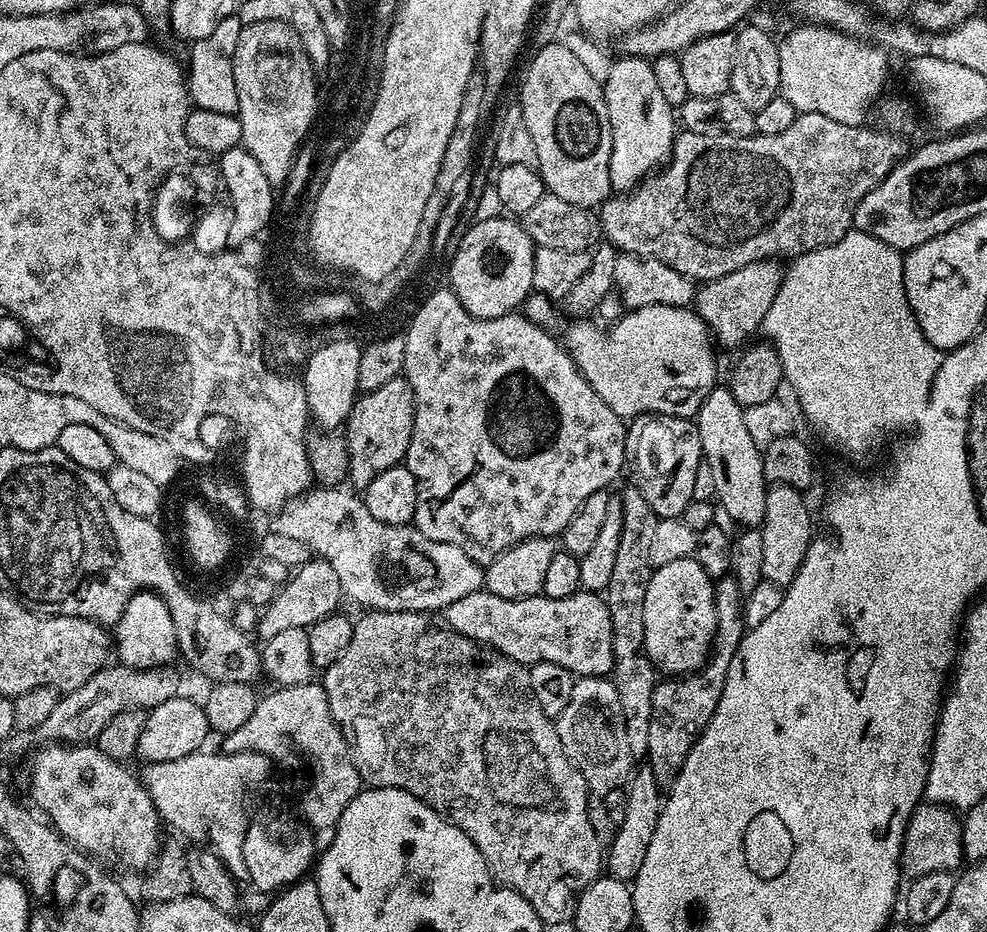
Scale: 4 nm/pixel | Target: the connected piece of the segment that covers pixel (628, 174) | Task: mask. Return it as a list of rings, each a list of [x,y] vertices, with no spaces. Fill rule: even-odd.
[[[625,55],[623,59],[609,67],[608,76],[602,82],[612,135],[610,182],[616,194],[631,192],[641,180],[667,164],[678,135],[673,105],[662,98],[651,63],[639,56]]]

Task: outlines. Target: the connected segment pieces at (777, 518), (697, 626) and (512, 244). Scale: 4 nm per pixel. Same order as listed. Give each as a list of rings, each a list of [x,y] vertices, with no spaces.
[[[773,483],[766,494],[766,510],[764,511],[764,523],[759,525],[763,543],[763,579],[779,586],[787,586],[798,574],[802,562],[806,558],[806,550],[812,544],[814,533],[812,533],[812,512],[804,501],[805,493],[789,485]]]
[[[691,556],[678,562],[666,562],[666,566],[653,571],[650,586],[646,586],[644,603],[644,652],[657,673],[683,676],[697,672],[708,661],[712,640],[716,637],[715,593],[713,577],[708,576]]]
[[[498,215],[489,220],[476,220],[473,225],[473,228],[465,230],[452,256],[447,283],[458,302],[462,302],[462,306],[474,318],[502,318],[509,312],[517,311],[533,295],[537,246],[528,237],[523,223],[516,218]]]

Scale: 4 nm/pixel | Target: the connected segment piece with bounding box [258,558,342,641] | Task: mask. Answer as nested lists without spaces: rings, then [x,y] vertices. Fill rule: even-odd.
[[[312,558],[309,564],[304,564],[300,569],[289,575],[282,587],[277,591],[276,597],[269,602],[268,607],[263,609],[258,616],[258,633],[261,641],[274,638],[274,634],[282,630],[294,630],[306,628],[322,618],[333,615],[342,601],[338,574],[330,570],[330,562],[319,558]]]

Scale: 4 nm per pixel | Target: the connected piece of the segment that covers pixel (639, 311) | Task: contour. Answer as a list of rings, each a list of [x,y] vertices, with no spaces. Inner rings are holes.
[[[642,306],[634,308],[623,313],[625,316],[605,334],[596,324],[591,324],[588,318],[580,318],[577,324],[572,324],[568,328],[568,333],[562,336],[562,343],[572,361],[576,363],[576,369],[586,378],[586,382],[598,394],[598,398],[602,398],[602,402],[606,402],[606,406],[610,406],[610,410],[614,410],[614,414],[618,414],[622,418],[628,416],[643,417],[645,414],[655,414],[658,416],[686,416],[695,417],[700,411],[702,402],[709,396],[713,388],[717,387],[716,380],[716,356],[712,353],[714,349],[714,340],[710,335],[708,327],[704,325],[704,321],[696,315],[691,307],[675,308],[674,306]]]

